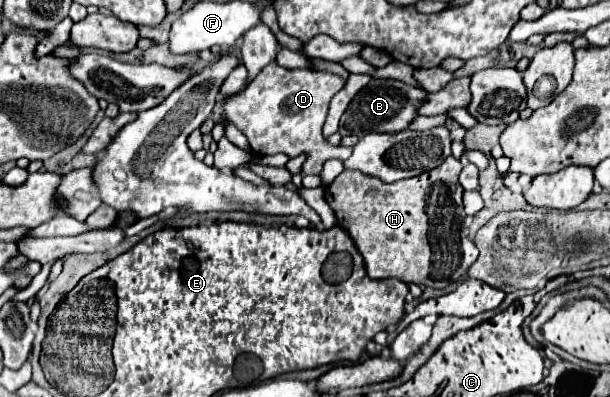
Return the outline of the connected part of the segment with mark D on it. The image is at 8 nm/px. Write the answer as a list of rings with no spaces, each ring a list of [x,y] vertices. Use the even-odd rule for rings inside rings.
[[[268,64],[252,80],[252,84],[238,96],[226,98],[222,108],[226,118],[248,138],[254,154],[308,154],[302,174],[320,174],[322,164],[334,156],[334,146],[322,136],[322,126],[328,114],[330,100],[344,88],[346,80],[312,68],[282,68],[280,64]]]

